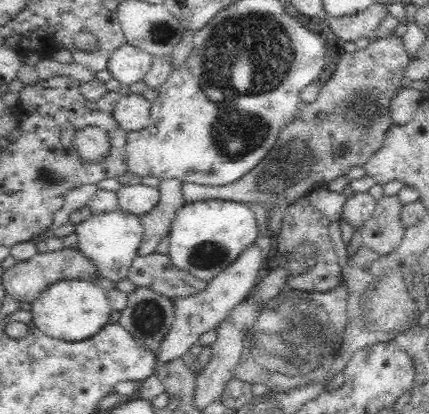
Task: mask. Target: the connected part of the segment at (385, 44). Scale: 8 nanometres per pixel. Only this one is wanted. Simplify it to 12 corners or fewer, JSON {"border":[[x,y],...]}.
{"border":[[391,33],[343,51],[264,161],[184,203],[296,199],[363,166],[395,125],[411,58]]}

